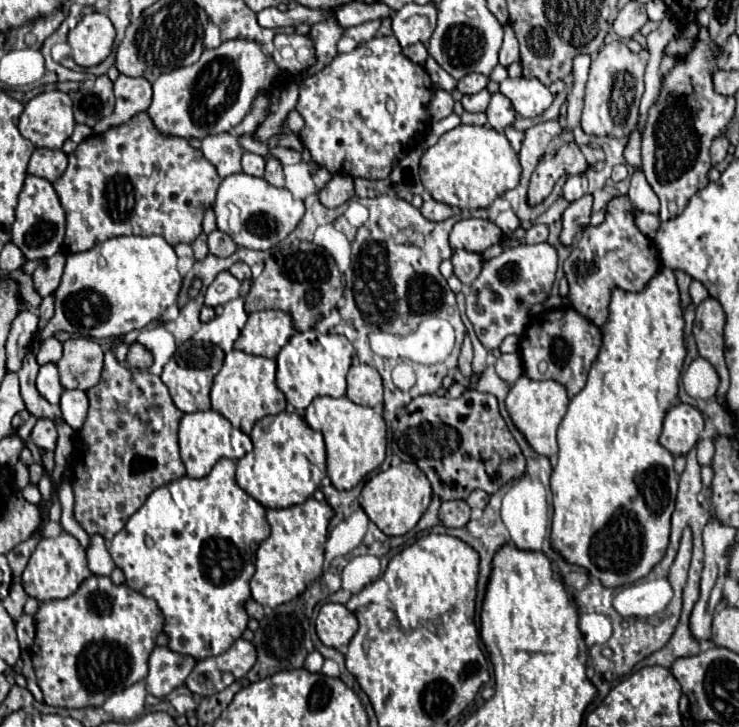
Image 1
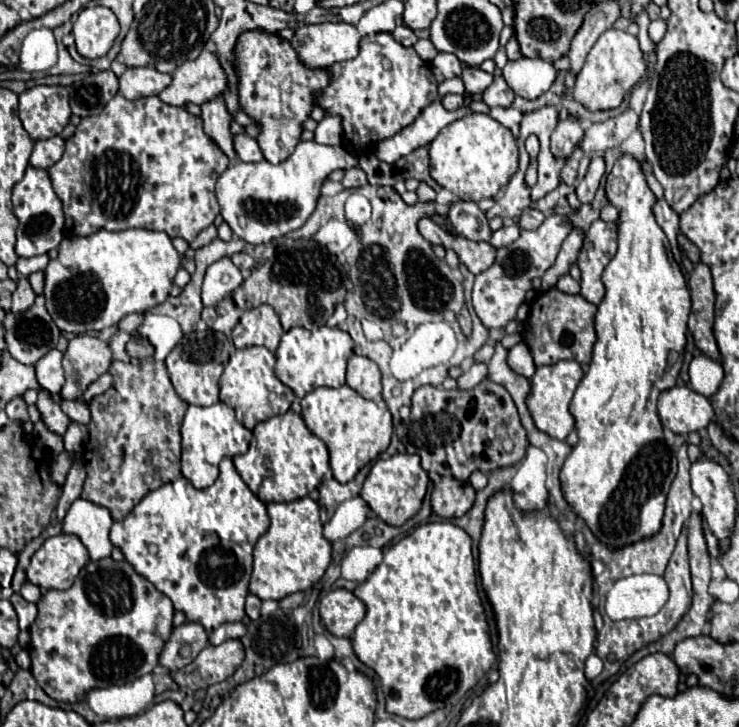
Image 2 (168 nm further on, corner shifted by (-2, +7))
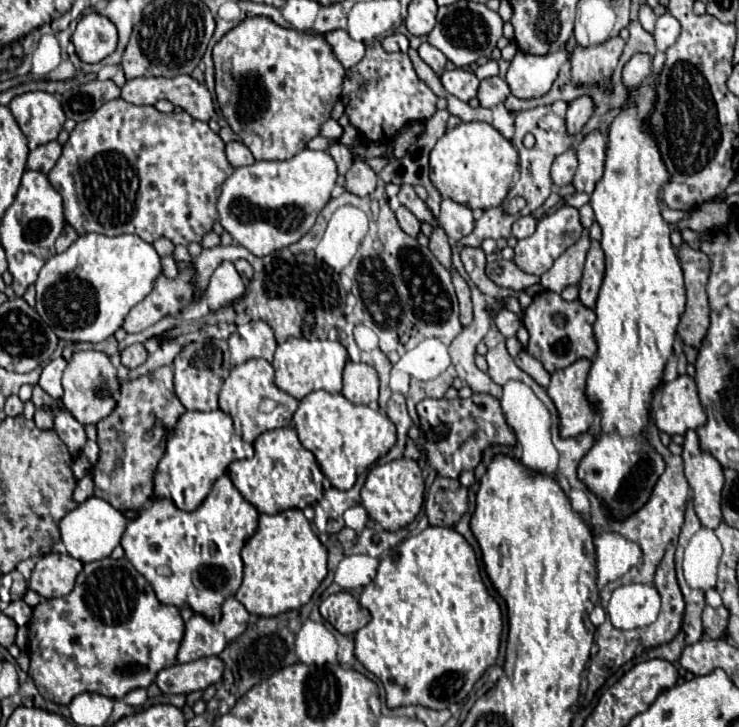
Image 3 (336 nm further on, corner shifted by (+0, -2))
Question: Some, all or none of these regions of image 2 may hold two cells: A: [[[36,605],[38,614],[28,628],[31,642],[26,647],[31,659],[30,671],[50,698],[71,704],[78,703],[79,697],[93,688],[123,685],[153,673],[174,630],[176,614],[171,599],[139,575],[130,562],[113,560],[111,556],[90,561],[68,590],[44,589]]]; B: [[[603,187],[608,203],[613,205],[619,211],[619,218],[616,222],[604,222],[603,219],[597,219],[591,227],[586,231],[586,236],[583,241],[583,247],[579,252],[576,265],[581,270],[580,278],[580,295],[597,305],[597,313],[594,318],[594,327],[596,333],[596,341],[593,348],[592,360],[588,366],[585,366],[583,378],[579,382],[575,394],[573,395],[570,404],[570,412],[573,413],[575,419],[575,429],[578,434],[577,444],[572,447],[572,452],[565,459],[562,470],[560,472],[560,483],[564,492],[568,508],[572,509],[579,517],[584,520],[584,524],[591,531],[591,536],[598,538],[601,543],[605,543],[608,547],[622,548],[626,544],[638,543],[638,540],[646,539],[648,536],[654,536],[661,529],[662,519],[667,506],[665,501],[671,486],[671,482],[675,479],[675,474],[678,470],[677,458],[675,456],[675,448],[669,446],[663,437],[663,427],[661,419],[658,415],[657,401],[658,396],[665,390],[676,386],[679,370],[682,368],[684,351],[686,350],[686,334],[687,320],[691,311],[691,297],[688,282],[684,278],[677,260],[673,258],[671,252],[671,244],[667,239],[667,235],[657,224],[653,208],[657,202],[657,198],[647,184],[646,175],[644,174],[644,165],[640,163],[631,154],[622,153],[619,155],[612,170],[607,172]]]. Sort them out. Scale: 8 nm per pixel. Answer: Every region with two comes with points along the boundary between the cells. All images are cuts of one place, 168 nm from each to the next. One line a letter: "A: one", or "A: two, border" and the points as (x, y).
A: one
B: two, border (616, 222), (617, 247), (611, 259), (602, 270), (601, 280), (604, 292), (598, 305)

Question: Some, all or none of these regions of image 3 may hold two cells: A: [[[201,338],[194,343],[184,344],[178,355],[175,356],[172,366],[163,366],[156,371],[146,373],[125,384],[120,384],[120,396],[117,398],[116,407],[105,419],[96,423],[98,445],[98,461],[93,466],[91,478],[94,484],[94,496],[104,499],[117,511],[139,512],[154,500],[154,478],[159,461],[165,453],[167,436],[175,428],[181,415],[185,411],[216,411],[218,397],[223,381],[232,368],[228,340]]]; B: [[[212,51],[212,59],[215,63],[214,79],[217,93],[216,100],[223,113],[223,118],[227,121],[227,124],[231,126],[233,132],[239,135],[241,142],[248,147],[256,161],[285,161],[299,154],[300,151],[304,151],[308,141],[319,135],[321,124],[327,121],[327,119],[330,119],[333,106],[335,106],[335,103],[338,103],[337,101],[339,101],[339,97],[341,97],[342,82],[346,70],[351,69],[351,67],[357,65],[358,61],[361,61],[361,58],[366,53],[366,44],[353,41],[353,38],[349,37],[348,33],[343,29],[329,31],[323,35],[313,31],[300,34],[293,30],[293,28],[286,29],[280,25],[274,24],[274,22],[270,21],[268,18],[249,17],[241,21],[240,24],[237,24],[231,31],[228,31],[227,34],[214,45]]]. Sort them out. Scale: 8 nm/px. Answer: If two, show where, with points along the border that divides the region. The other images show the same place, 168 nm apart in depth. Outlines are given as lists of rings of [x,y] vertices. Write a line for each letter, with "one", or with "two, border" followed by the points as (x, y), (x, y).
A: two, border (172, 366), (174, 394), (186, 409)
B: two, border (323, 35), (322, 38), (329, 46), (334, 57), (346, 69)

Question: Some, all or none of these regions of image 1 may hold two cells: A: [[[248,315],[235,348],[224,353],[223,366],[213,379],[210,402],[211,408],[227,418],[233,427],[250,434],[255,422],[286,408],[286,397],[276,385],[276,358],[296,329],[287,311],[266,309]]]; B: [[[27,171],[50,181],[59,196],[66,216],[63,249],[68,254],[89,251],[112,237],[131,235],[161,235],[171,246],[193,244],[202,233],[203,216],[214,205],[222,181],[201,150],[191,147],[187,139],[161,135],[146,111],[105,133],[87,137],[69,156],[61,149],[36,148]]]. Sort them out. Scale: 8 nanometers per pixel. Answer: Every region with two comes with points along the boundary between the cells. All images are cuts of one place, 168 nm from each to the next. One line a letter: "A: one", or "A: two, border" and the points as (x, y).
A: two, border (235, 348), (255, 354), (275, 359)
B: two, border (68, 156), (65, 170), (54, 183)

